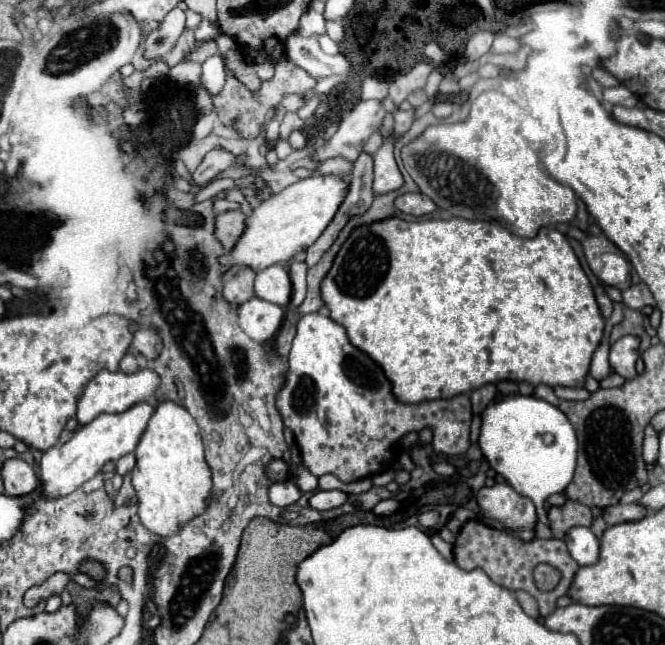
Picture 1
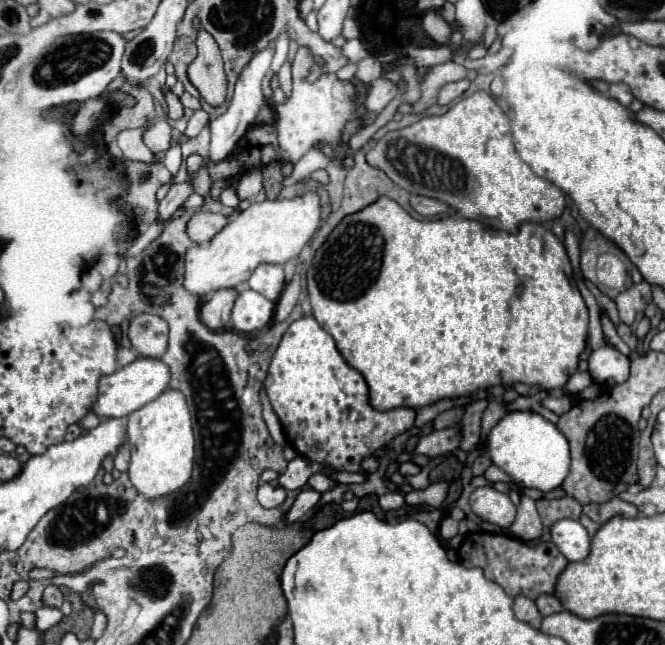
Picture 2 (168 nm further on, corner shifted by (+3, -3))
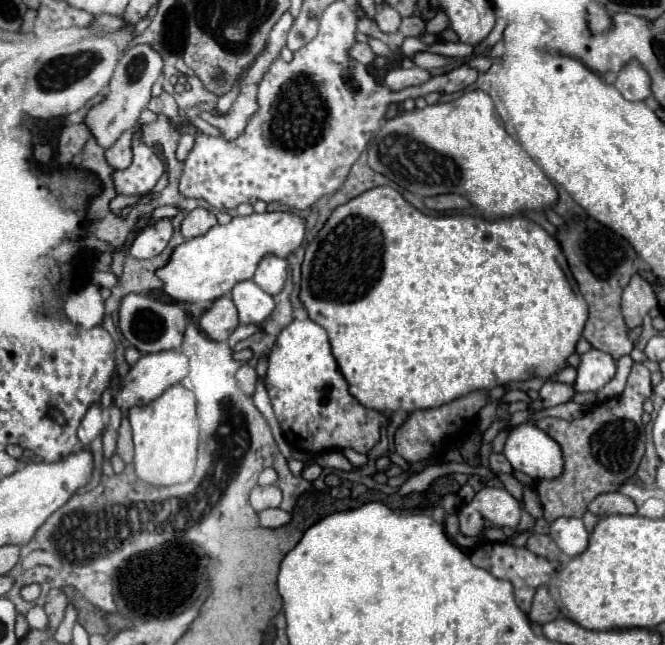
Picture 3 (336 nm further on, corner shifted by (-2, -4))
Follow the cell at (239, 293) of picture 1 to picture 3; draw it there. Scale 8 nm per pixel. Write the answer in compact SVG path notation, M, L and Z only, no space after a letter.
M222 296L214 300L212 306L200 316L198 324L204 330L204 334L208 334L208 338L216 342L226 342L228 336L238 326L238 312L236 306L232 304L232 298Z

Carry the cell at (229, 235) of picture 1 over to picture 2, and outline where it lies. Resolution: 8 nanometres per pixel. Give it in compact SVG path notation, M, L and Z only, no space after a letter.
M197 213L191 217L187 225L187 233L193 241L203 245L203 243L209 243L227 223L229 219L221 213Z

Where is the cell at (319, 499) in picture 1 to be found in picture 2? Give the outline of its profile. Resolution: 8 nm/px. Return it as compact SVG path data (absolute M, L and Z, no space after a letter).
M303 489L287 513L287 523L295 523L299 517L303 517L307 511L311 511L319 503L319 499L321 499L321 495L315 489Z

